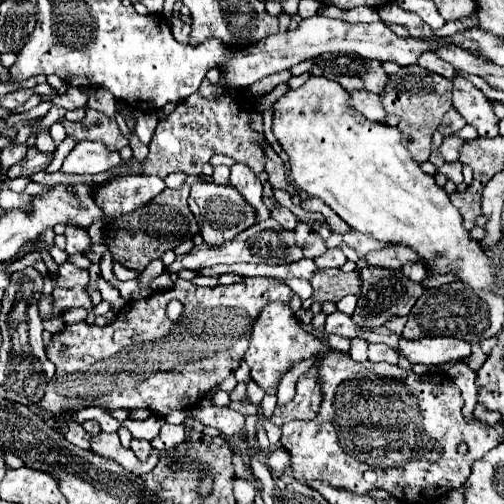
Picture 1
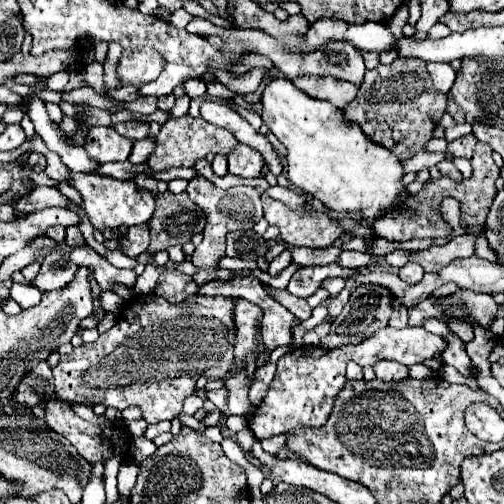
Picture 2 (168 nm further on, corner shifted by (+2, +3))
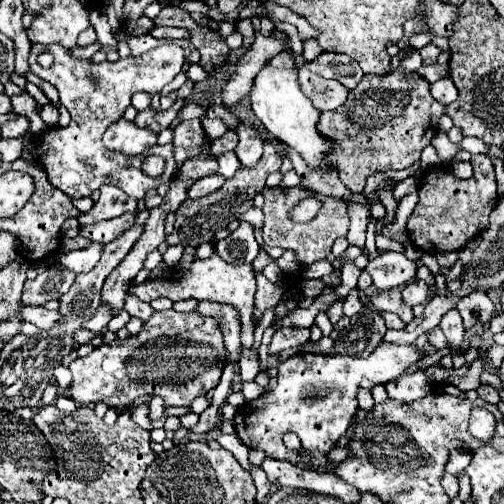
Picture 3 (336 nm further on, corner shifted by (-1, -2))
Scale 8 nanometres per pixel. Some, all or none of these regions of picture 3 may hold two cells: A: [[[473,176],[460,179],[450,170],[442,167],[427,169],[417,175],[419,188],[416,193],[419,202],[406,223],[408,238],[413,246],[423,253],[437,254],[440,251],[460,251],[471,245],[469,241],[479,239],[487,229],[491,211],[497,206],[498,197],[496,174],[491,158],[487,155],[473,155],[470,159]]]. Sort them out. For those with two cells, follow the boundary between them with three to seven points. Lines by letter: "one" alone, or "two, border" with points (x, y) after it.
A: one

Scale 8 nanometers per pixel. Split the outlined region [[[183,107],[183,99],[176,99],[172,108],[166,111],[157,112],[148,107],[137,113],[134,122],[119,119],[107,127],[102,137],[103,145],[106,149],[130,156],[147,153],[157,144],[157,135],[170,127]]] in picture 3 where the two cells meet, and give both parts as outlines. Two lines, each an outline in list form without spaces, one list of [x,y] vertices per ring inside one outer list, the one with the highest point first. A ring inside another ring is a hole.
[[[176,99],[173,103],[172,108],[166,111],[154,111],[151,107],[137,113],[137,118],[134,123],[138,127],[143,127],[146,129],[151,129],[158,134],[161,130],[170,127],[171,122],[178,116],[180,110],[184,107],[183,99]]]
[[[122,118],[107,127],[102,142],[106,149],[139,156],[157,144],[157,135],[151,129],[138,127],[133,121]]]

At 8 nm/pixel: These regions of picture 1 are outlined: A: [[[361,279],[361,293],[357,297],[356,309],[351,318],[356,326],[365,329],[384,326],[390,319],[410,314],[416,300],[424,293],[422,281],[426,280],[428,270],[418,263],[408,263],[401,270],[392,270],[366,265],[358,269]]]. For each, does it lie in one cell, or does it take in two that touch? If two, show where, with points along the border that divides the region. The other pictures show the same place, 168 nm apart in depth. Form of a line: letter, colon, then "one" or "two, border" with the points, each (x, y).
A: two, border (401, 270), (406, 277), (421, 283)

